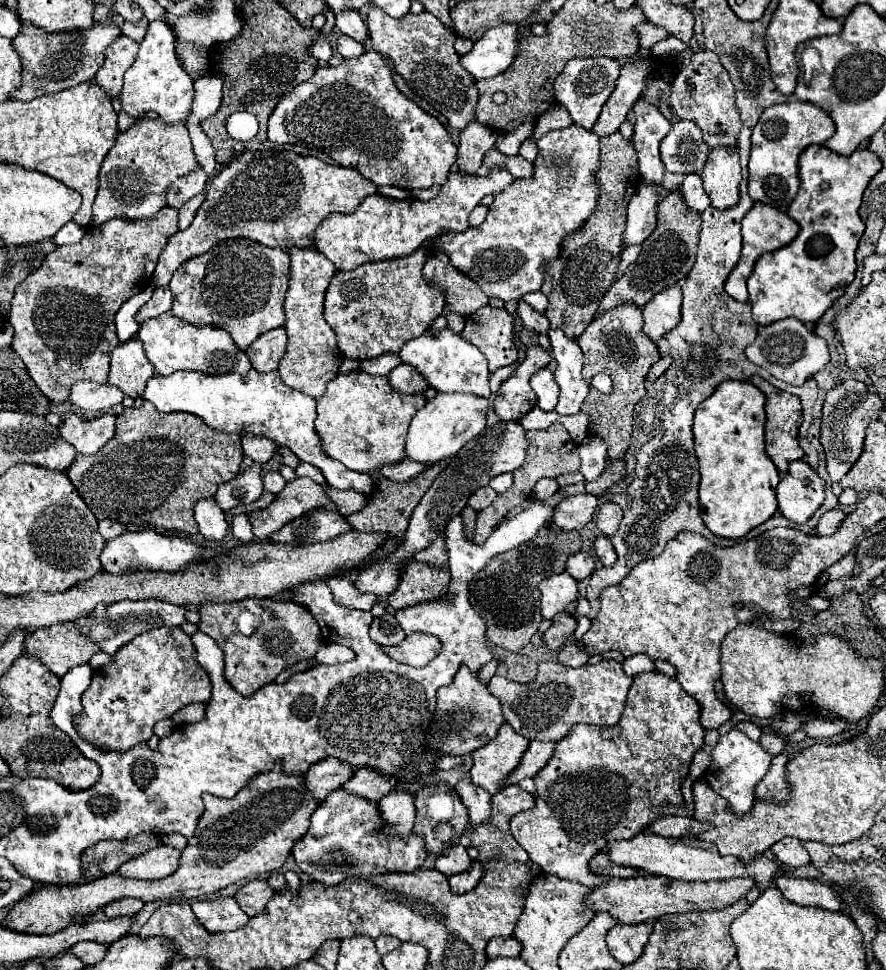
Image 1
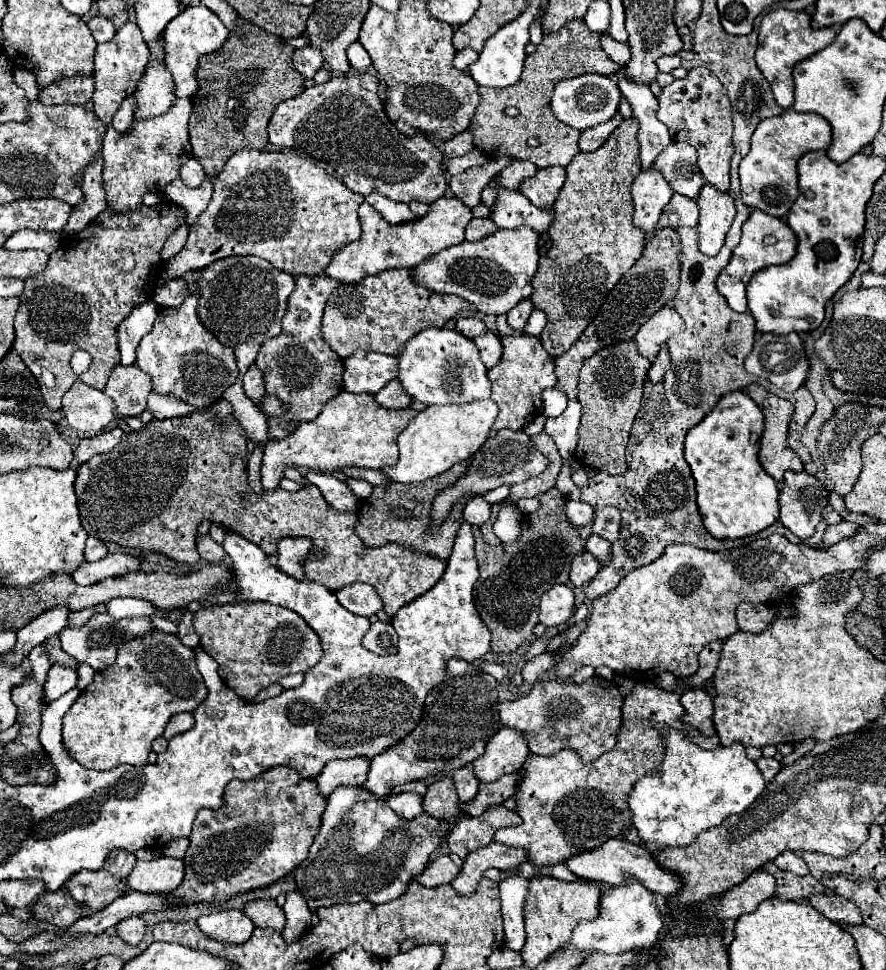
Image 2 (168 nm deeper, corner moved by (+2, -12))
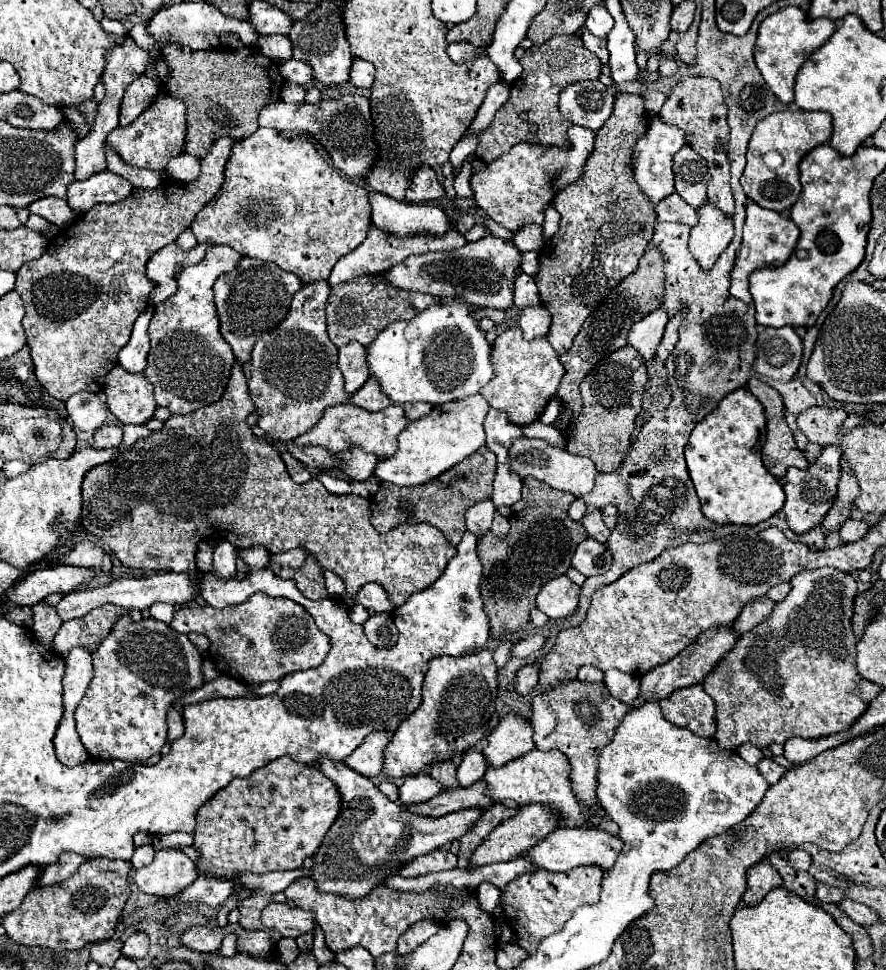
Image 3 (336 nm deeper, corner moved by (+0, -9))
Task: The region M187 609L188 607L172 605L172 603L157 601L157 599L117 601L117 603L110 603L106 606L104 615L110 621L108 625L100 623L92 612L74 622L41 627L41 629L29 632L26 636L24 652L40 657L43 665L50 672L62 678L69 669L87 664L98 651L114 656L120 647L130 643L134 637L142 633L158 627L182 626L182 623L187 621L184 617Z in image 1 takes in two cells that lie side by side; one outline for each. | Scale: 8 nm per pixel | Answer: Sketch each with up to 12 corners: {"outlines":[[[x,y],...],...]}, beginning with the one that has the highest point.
{"outlines":[[[157,599],[106,606],[74,623],[100,651],[114,656],[134,637],[182,626],[188,607]],[[74,622],[29,632],[25,654],[62,678],[100,648]]]}

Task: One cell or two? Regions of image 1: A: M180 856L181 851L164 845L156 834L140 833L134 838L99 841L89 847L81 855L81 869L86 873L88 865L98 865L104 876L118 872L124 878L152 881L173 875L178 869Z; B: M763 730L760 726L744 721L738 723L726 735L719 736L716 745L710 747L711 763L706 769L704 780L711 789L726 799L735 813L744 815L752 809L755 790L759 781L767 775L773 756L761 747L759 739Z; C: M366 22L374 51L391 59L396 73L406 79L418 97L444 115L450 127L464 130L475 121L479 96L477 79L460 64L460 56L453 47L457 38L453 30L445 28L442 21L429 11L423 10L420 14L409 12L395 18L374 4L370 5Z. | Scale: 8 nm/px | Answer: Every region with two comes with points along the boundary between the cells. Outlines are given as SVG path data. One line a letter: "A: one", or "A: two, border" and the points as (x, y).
A: two, border (163, 844), (130, 857), (117, 871)
B: two, border (734, 728), (740, 729), (751, 740), (758, 742)
C: one

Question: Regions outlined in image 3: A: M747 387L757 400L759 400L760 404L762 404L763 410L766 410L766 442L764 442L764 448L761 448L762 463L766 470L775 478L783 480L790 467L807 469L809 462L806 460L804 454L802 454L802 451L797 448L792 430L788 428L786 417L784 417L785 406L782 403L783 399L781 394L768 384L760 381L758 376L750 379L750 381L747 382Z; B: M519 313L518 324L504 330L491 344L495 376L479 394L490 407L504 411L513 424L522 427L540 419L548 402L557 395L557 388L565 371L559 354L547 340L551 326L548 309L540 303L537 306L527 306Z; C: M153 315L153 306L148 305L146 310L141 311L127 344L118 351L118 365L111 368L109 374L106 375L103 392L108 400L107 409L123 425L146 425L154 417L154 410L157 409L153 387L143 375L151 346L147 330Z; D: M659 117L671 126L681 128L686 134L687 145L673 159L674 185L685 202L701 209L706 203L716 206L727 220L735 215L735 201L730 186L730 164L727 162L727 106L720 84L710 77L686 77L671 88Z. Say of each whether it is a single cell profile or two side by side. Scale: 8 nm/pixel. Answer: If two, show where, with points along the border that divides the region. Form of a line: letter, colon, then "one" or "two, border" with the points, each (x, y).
A: one
B: two, border (518, 324), (521, 334), (528, 340), (538, 336), (546, 337)
C: two, border (118, 365), (132, 373), (142, 374)
D: two, border (686, 145), (689, 145), (703, 159), (707, 166), (710, 175), (706, 185), (707, 202)

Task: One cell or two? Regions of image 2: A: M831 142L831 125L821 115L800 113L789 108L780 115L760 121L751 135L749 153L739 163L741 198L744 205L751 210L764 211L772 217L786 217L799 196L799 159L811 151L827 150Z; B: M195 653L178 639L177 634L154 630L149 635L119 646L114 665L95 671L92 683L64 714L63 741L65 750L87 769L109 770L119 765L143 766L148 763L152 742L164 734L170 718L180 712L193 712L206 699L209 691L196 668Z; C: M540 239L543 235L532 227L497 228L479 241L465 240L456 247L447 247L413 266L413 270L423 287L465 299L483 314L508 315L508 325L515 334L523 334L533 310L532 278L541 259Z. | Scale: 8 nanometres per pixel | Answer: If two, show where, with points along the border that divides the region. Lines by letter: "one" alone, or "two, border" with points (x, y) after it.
A: one
B: one
C: two, border (530, 299), (522, 300), (507, 314)

